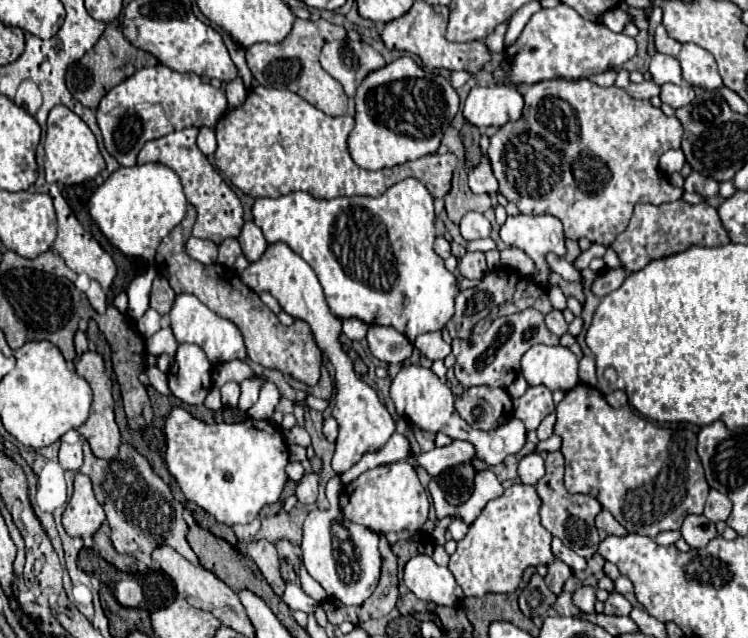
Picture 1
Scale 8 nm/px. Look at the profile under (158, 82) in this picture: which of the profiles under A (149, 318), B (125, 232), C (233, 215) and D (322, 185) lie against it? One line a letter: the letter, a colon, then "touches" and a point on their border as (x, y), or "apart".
A: apart
B: touches (128, 166)
C: touches (163, 136)
D: touches (220, 118)

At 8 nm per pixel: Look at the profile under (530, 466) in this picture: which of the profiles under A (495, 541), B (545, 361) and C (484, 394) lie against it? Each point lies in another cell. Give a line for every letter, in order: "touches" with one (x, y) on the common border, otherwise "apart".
A: touches (527, 484)
B: apart
C: apart

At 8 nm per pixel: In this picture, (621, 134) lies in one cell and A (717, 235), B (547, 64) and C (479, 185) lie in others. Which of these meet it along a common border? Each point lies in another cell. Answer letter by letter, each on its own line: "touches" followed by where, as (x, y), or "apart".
A: touches (632, 214)
B: touches (556, 78)
C: touches (493, 173)

